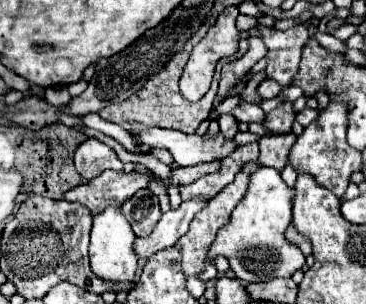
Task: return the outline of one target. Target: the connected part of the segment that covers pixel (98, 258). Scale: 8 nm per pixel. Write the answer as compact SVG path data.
M110 205L104 213L96 215L90 237L90 267L96 277L102 277L104 281L134 281L138 261L132 251L134 239L134 231L130 229L128 221L122 217L122 211L116 205Z

